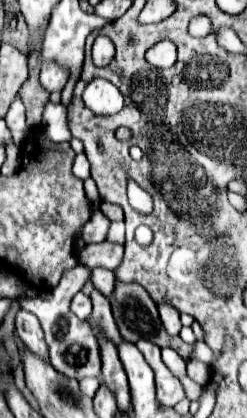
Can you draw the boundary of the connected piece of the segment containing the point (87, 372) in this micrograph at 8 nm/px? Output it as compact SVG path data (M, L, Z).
M78 264L76 268L70 268L64 272L60 284L44 294L38 294L36 298L22 298L20 306L28 312L32 312L34 316L38 316L44 334L46 334L46 342L48 342L48 350L50 350L50 362L52 366L62 372L68 378L84 378L84 376L102 376L102 362L100 362L100 346L96 336L92 334L90 324L78 320L72 310L70 310L70 300L76 292L82 290L84 282L90 278L90 268L84 264Z

